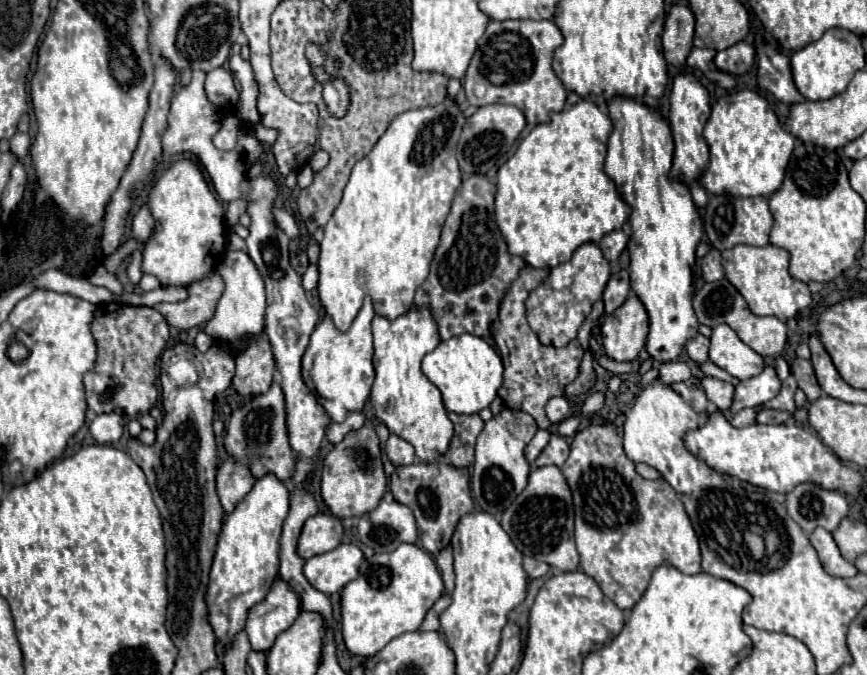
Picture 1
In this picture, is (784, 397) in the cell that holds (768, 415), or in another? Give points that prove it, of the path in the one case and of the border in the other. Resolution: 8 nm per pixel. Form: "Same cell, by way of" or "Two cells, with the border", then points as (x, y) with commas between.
Two cells, with the border (765, 406), (769, 409), (788, 411), (789, 413), (793, 414)

